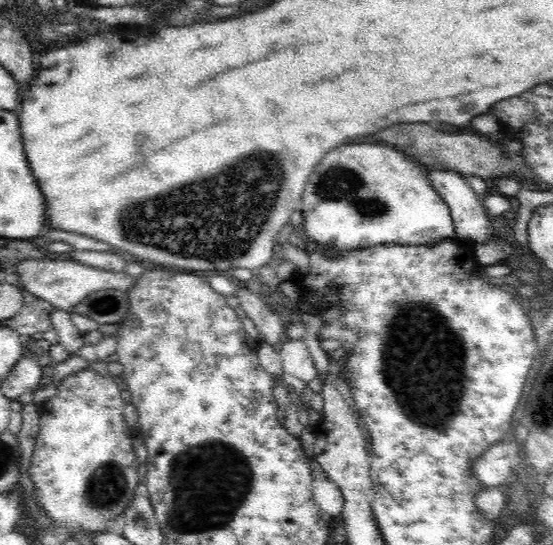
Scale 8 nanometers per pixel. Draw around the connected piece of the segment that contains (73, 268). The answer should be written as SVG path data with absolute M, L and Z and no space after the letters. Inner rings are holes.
M50 256L43 259L27 259L17 265L17 277L20 287L25 288L29 293L47 300L63 311L71 311L71 307L91 293L103 289L118 289L127 292L131 285L135 285L135 278L123 271L110 272L89 267L73 259L61 259L61 257Z

